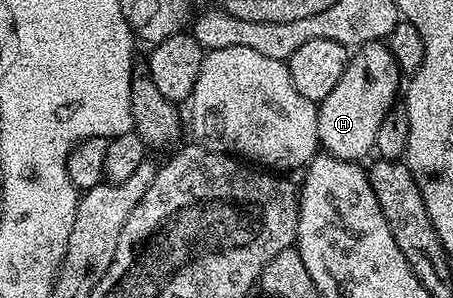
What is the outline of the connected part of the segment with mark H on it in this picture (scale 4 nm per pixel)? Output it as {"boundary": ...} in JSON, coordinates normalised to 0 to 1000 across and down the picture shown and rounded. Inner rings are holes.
{"boundary":[[[848,138],[786,158],[770,185],[766,228],[757,228],[757,255],[748,255],[748,282],[731,295],[728,315],[700,359],[700,470],[706,500],[748,537],[784,547],[806,537],[797,530],[819,517],[837,413],[879,339],[887,289],[885,232],[872,215],[872,188],[863,188]]]}

